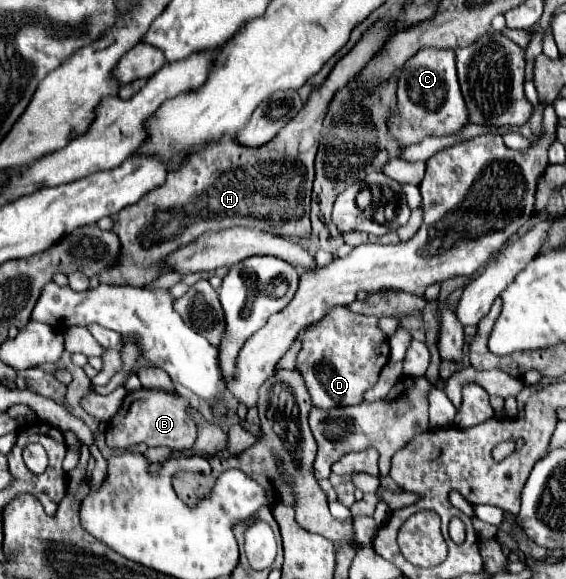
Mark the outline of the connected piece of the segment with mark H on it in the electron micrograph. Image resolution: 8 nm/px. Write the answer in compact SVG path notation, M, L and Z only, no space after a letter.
M374 24L334 66L326 82L310 94L302 112L298 112L298 116L268 144L248 148L238 144L234 136L222 136L220 140L206 144L200 152L190 154L188 164L170 172L164 186L148 192L138 204L114 214L114 232L120 236L122 254L114 268L100 274L100 284L148 286L148 280L162 274L160 260L180 246L194 242L204 232L248 226L284 238L308 238L314 156L320 144L320 130L328 104L336 90L364 68L366 60L374 54L374 48L378 48L378 40L386 40L386 32L392 32L388 24Z

